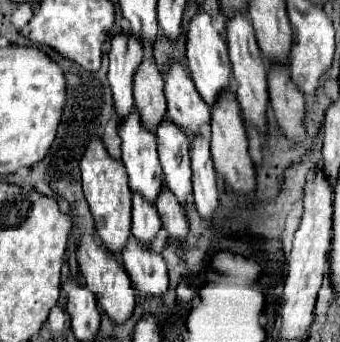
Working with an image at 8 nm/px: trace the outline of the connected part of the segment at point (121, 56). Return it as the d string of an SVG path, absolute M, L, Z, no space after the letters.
M122 30L112 36L112 50L110 50L110 88L116 102L118 118L124 118L134 108L132 98L132 80L134 72L144 58L144 46L130 34L130 30Z

